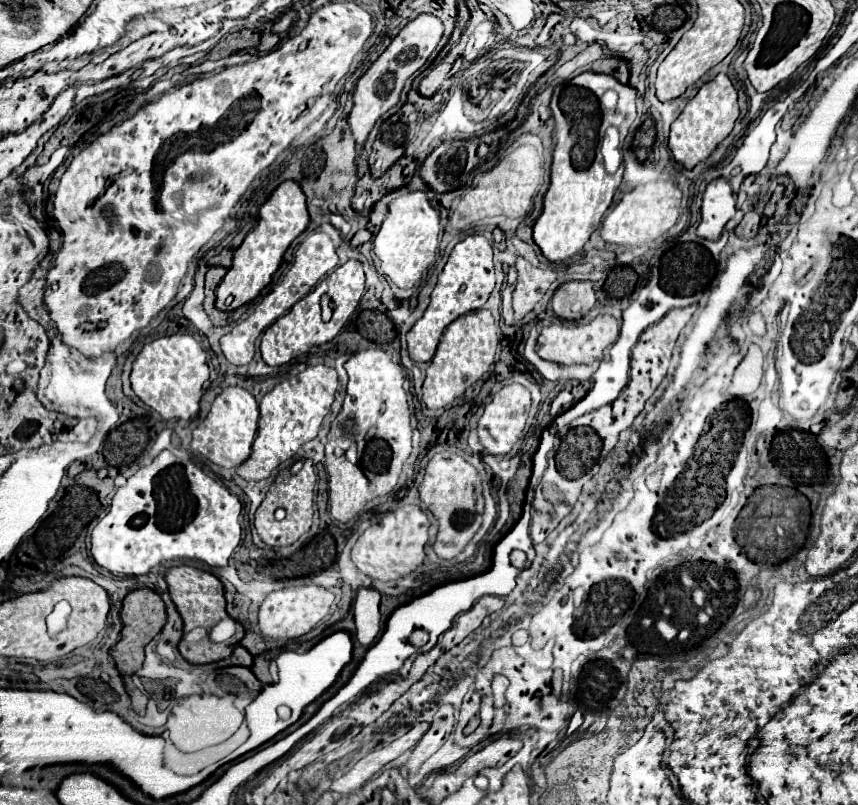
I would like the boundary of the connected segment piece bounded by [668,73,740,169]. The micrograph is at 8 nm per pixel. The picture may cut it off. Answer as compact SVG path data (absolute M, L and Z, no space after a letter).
M720 73L716 79L712 79L710 83L700 87L696 97L688 101L688 105L684 107L680 117L674 121L670 139L668 139L668 147L674 155L674 159L678 163L682 163L686 169L696 167L730 135L738 115L740 115L738 93L736 93L732 81L728 79L728 75Z

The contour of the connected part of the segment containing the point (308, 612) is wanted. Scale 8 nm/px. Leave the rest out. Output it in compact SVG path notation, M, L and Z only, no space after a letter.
M316 585L286 587L270 593L262 601L258 611L258 627L262 635L268 639L296 639L312 631L330 613L332 603L334 603L334 595L324 587L316 587Z

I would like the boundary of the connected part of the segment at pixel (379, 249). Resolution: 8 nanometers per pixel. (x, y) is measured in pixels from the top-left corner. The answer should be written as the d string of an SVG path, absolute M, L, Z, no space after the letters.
M424 191L404 193L402 197L392 201L384 223L372 237L372 253L380 261L378 271L386 275L386 279L390 279L396 287L412 289L422 281L422 275L436 261L440 235L442 235L440 215L428 203L426 193Z

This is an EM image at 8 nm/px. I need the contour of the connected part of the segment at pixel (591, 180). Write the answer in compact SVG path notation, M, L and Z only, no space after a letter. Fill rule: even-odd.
M580 73L560 85L560 93L552 97L550 107L556 121L556 147L550 189L544 195L542 213L534 225L534 243L540 247L548 261L564 261L576 255L590 239L622 181L623 165L620 165L615 173L604 169L600 143L604 139L604 131L610 125L616 125L620 129L620 135L628 133L628 127L636 119L636 89L618 83L610 75ZM608 89L614 89L618 93L618 105L614 109L600 107L600 97ZM576 121L580 123L578 127Z

